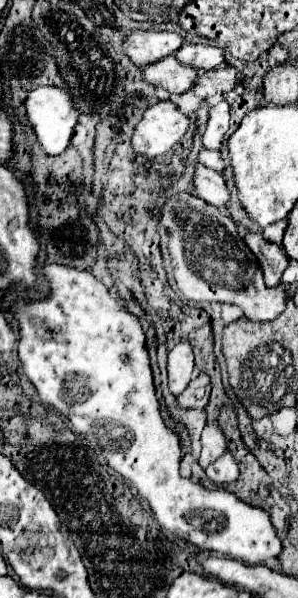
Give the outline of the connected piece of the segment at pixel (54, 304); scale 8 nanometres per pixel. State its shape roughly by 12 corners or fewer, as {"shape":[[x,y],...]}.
{"shape":[[46,265],[16,303],[40,399],[162,529],[248,565],[268,511],[180,475],[138,317]]}

